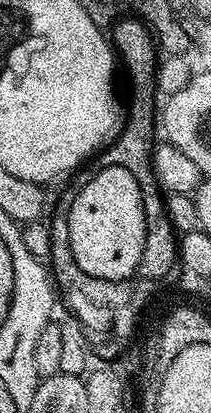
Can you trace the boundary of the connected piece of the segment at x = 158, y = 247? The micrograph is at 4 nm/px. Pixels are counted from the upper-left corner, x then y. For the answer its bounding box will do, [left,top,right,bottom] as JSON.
[48,17,178,363]

